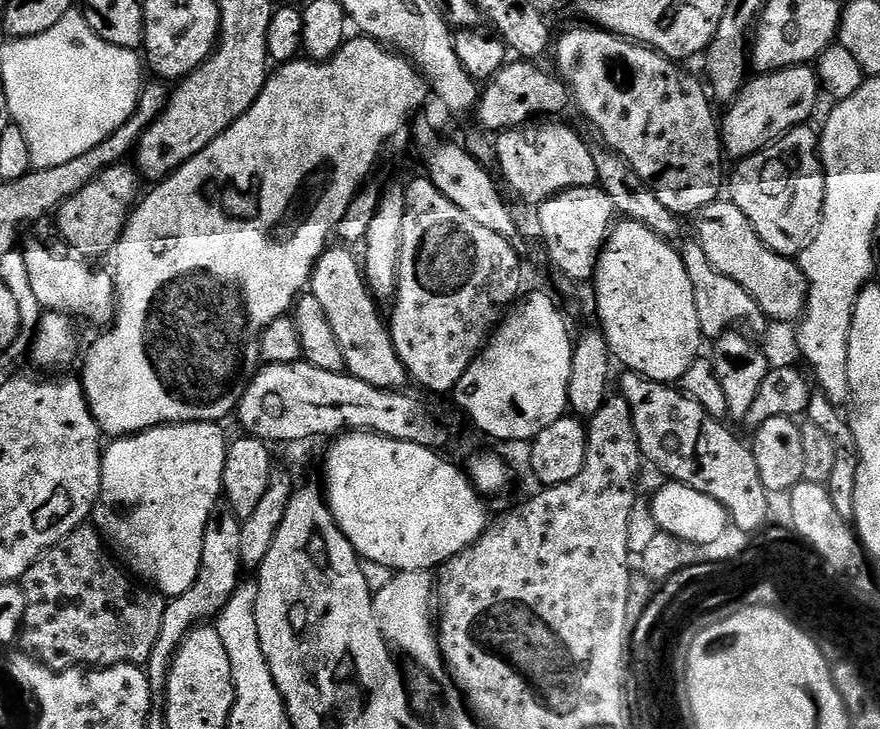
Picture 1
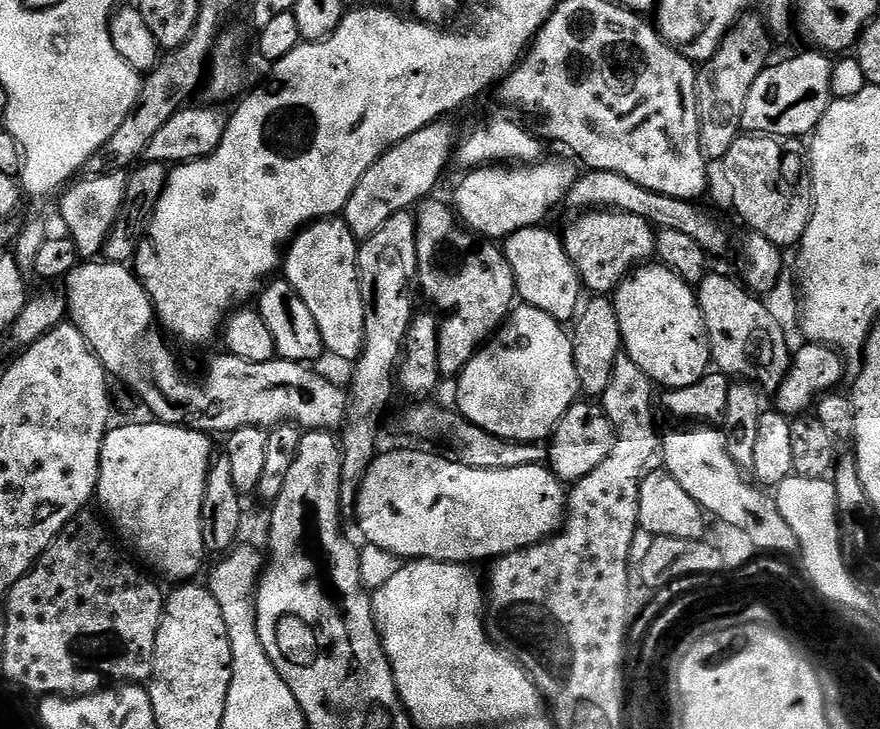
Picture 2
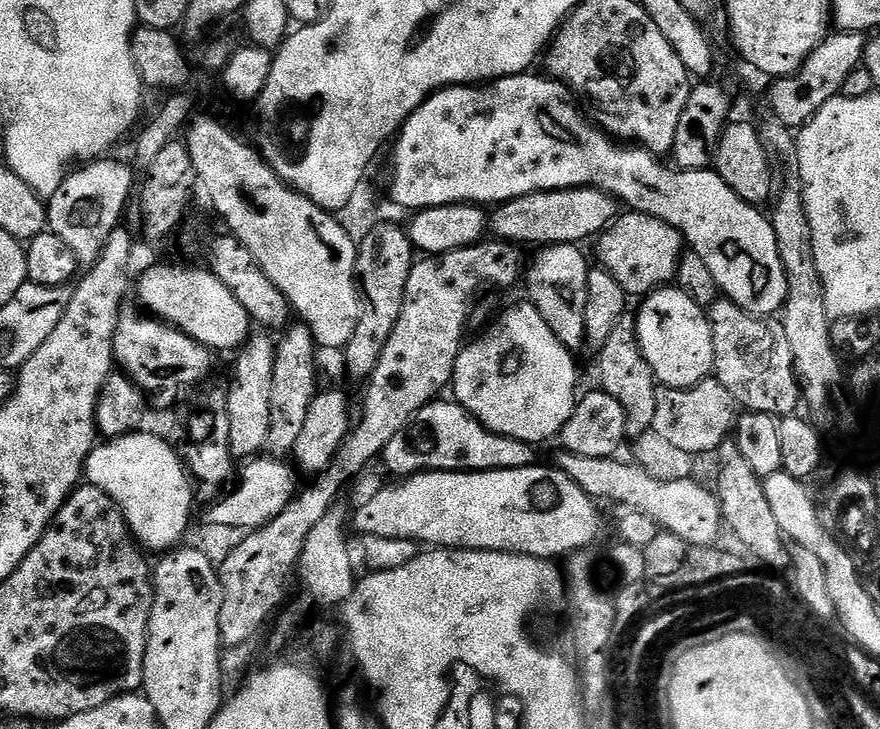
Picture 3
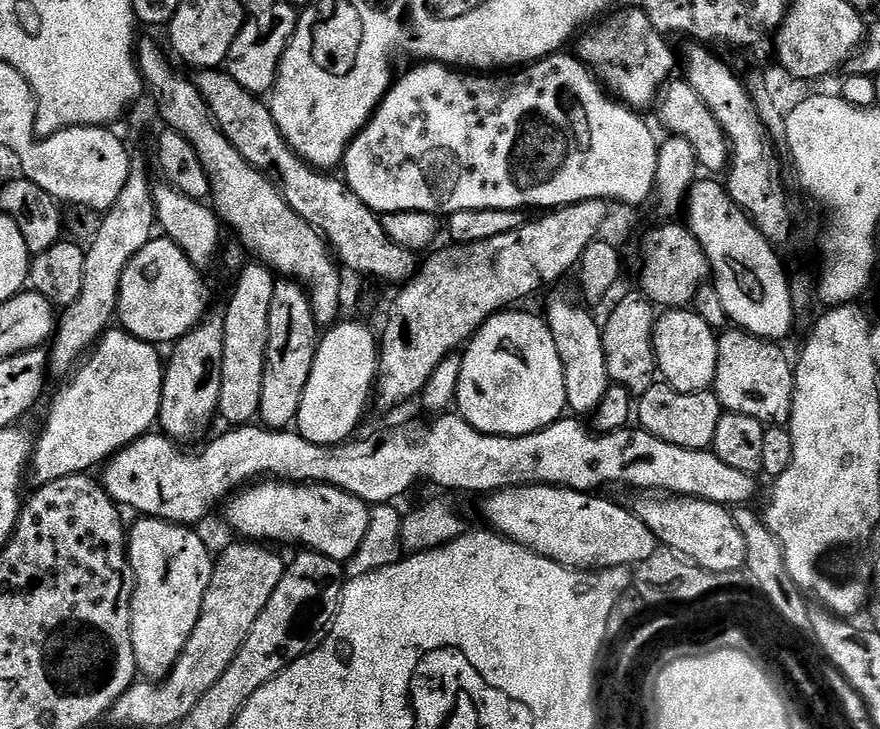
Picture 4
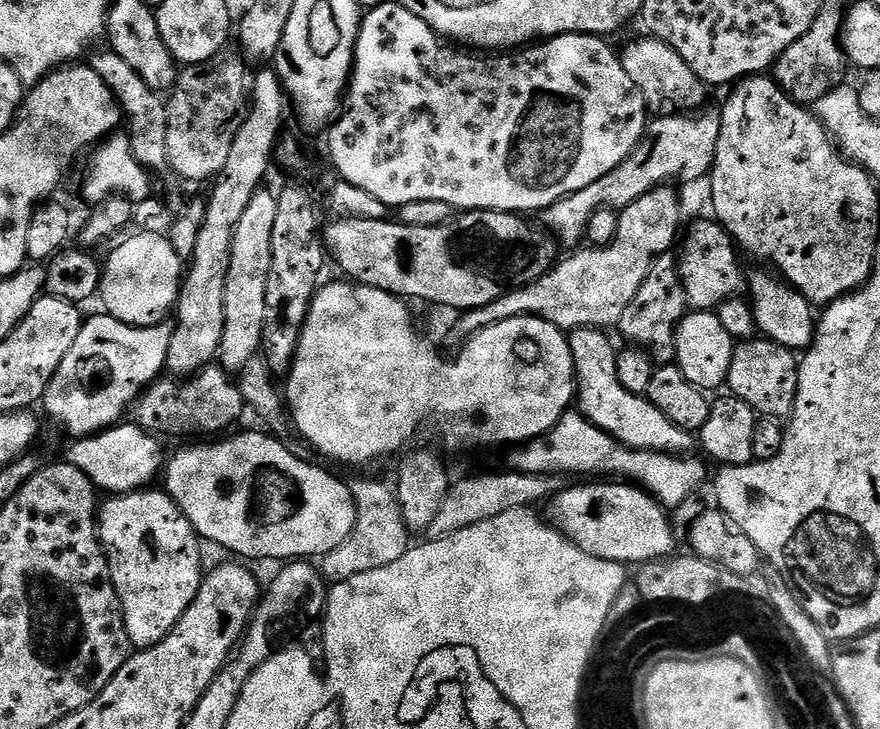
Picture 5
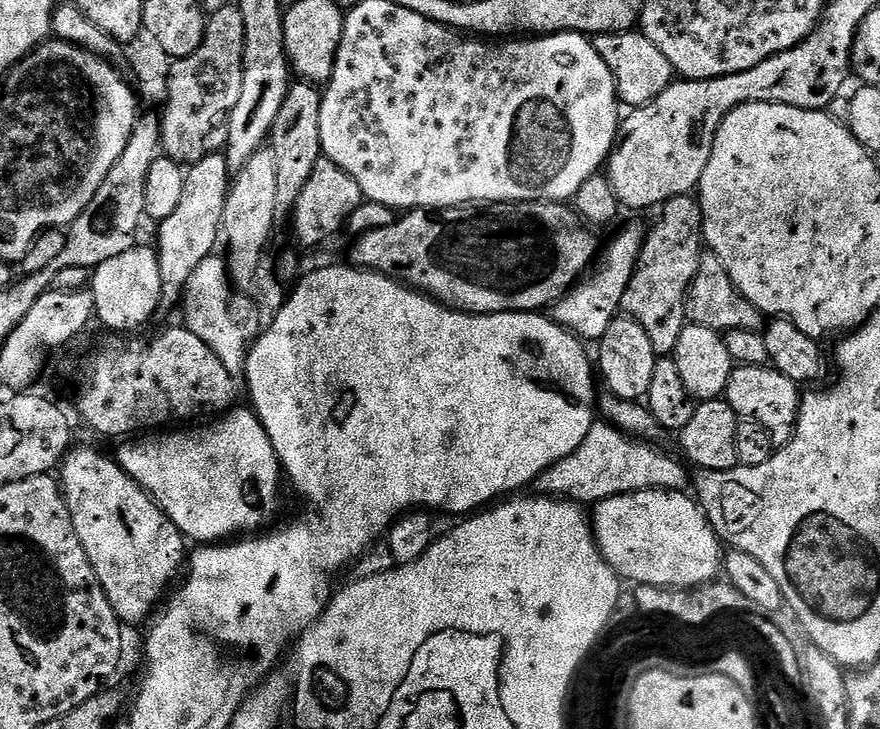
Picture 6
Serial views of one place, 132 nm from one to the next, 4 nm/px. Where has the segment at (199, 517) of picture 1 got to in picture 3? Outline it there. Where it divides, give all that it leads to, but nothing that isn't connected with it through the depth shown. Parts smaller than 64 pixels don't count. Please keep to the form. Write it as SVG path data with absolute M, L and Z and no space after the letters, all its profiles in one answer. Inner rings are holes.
M144 431L128 432L97 443L84 463L83 475L87 483L102 490L120 508L137 544L149 553L163 554L183 541L180 539L188 528L192 500L194 504L194 484L179 451L162 437Z

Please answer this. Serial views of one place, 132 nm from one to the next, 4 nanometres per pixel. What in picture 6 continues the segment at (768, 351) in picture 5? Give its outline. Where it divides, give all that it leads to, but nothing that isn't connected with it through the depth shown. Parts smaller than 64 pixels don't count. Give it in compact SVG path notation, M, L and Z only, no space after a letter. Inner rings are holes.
M742 364L733 367L726 399L737 416L763 426L772 435L773 445L783 446L791 442L800 419L802 392L793 380L786 378L786 374L771 366L759 368Z

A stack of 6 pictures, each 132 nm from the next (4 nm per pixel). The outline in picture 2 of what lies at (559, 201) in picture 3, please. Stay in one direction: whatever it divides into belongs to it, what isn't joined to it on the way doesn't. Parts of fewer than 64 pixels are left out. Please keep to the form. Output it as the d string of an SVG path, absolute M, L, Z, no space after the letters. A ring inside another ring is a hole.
M588 170L583 174L577 175L576 181L572 183L572 188L568 191L566 204L575 210L615 210L618 212L629 212L638 214L647 218L648 223L657 229L665 228L666 230L682 230L682 234L687 234L689 238L694 238L698 246L702 246L705 252L715 254L715 252L724 252L728 248L728 232L724 229L724 224L716 216L711 216L704 208L699 208L699 203L690 200L675 200L666 194L658 194L638 186L638 182L630 182L630 178L622 178L622 174L614 174L606 170L597 172Z

